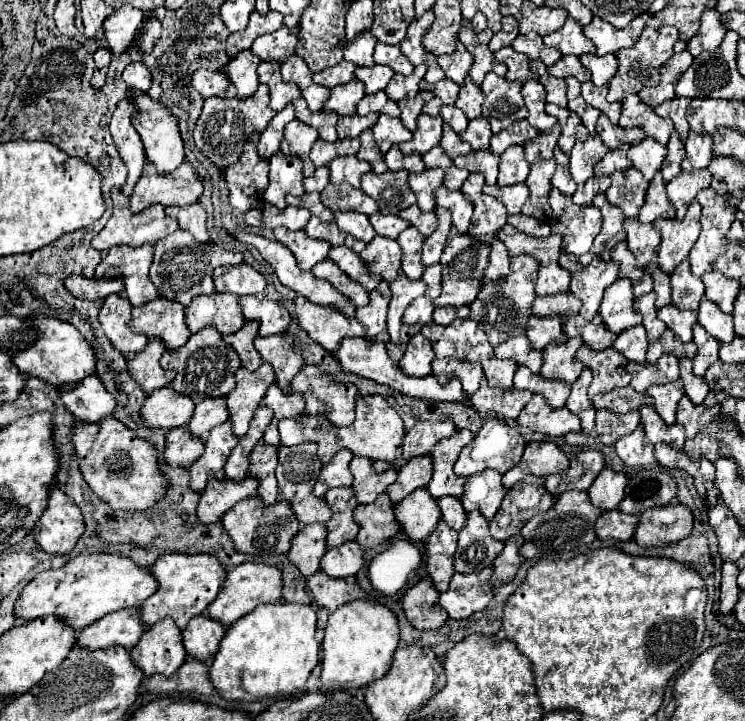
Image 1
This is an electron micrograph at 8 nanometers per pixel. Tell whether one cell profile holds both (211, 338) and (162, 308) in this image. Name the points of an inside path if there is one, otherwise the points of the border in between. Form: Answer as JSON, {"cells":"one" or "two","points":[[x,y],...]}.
{"cells":"two","points":[[167,349],[177,350],[177,347],[184,346],[184,344],[188,342],[190,336],[193,333]]}

